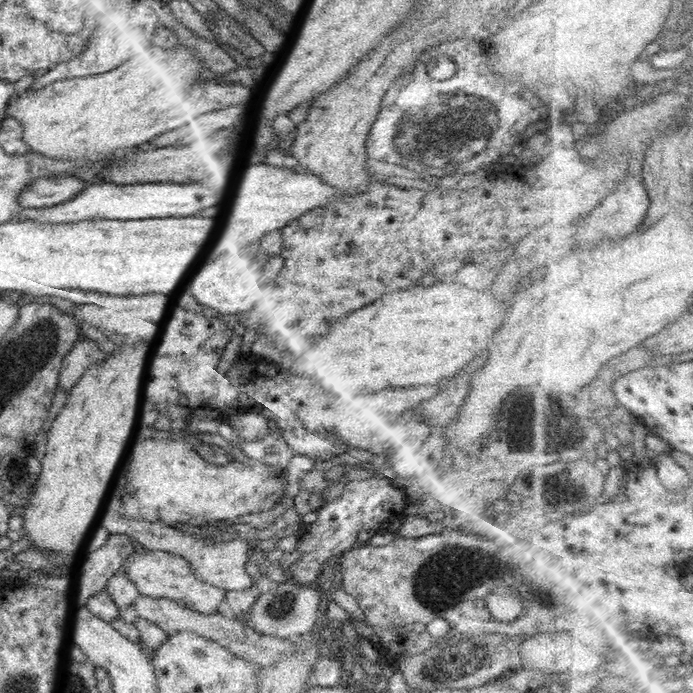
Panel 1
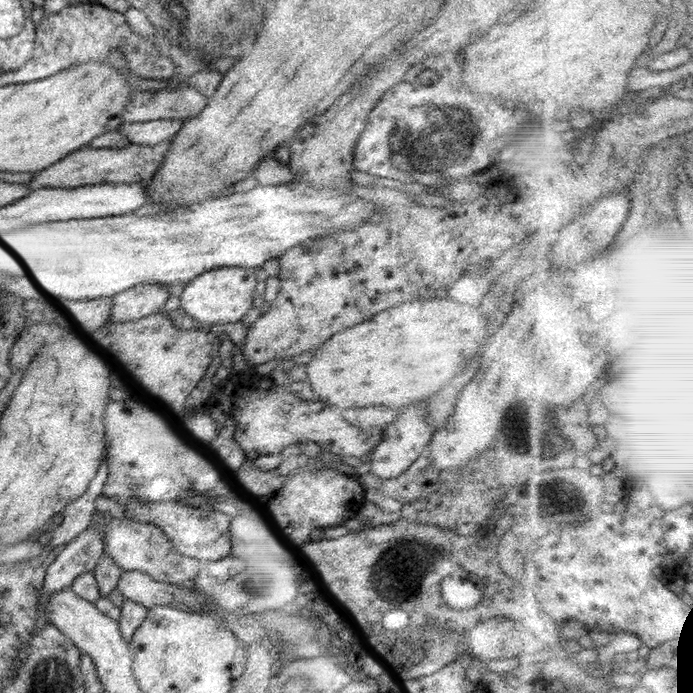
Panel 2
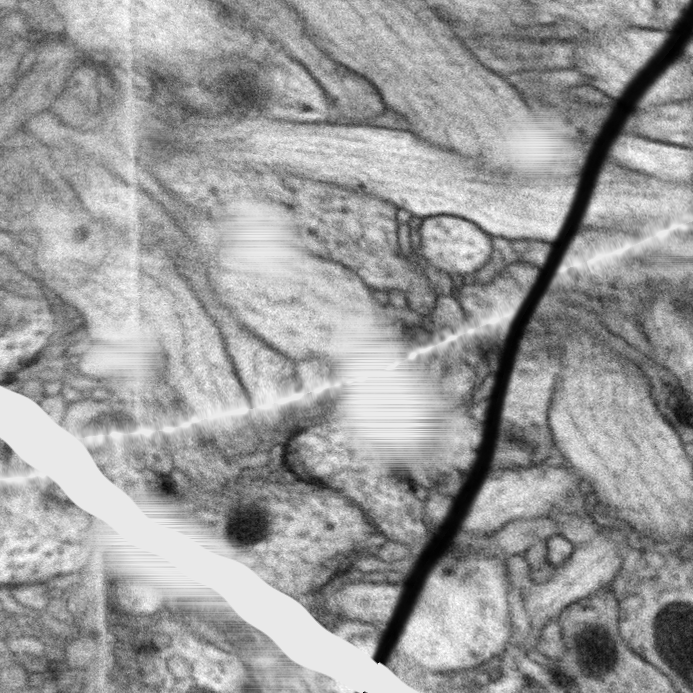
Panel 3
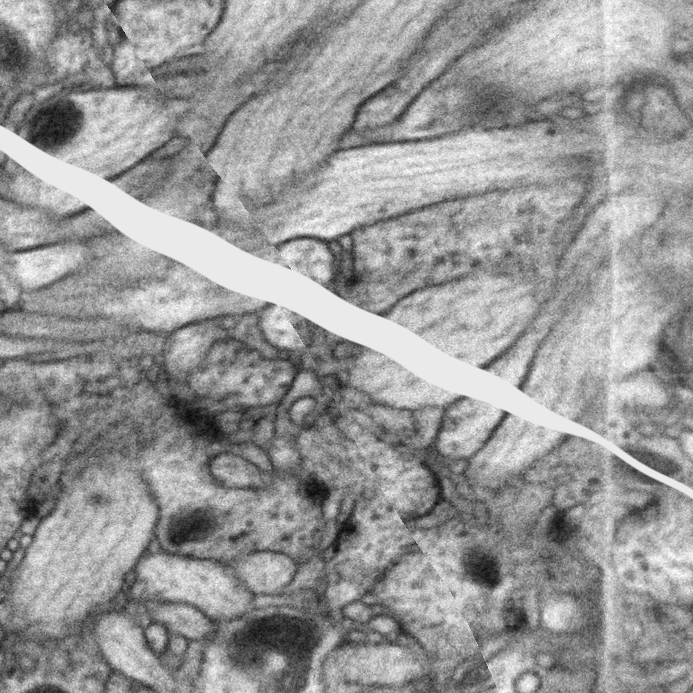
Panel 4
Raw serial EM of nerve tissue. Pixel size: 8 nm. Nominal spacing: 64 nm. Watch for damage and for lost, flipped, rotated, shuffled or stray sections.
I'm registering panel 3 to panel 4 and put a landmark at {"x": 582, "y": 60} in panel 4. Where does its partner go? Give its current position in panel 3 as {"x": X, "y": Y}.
{"x": 150, "y": 45}

